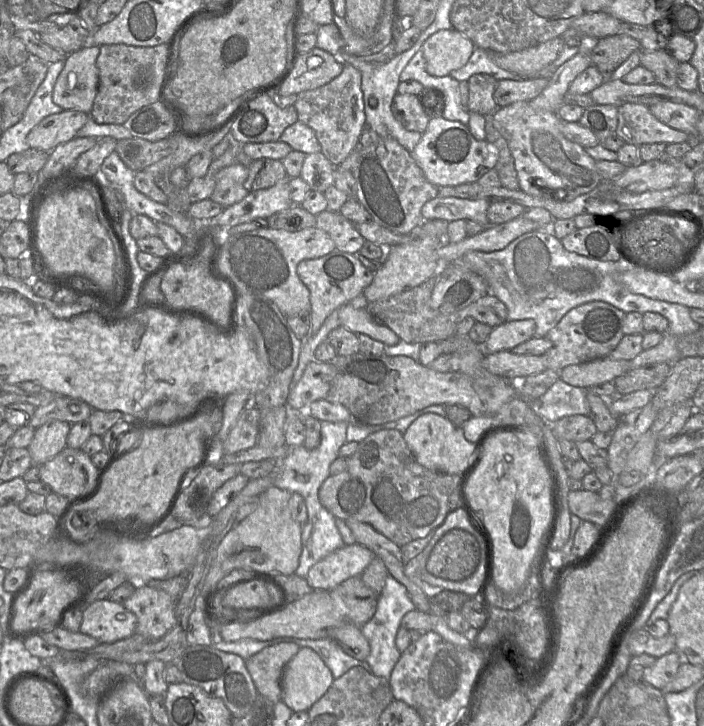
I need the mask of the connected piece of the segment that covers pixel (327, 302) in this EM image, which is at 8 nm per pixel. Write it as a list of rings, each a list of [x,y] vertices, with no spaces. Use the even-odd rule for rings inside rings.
[[[337,249],[320,258],[301,261],[297,265],[297,274],[310,292],[310,329],[307,337],[317,333],[334,310],[363,293],[374,278],[374,273],[354,255]]]

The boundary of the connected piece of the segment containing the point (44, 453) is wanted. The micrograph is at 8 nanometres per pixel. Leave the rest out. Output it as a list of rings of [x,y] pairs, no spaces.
[[[52,420],[35,429],[28,451],[32,465],[40,466],[67,447],[67,437],[71,424]]]

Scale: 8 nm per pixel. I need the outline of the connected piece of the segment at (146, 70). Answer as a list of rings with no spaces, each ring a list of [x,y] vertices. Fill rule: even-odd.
[[[165,43],[156,46],[101,45],[96,59],[98,89],[90,117],[98,124],[123,124],[134,112],[158,101],[167,72],[167,61]]]

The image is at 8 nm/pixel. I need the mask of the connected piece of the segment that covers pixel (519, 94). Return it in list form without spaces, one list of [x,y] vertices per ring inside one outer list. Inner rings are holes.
[[[546,77],[499,80],[494,91],[494,100],[498,107],[508,106],[518,101],[530,102],[545,89],[548,83],[549,78]]]

